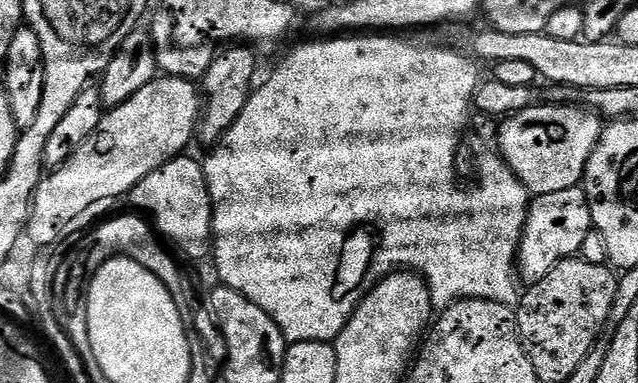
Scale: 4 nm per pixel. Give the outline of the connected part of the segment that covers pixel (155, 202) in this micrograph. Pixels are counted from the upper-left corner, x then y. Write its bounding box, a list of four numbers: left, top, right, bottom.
[128,155,212,261]

